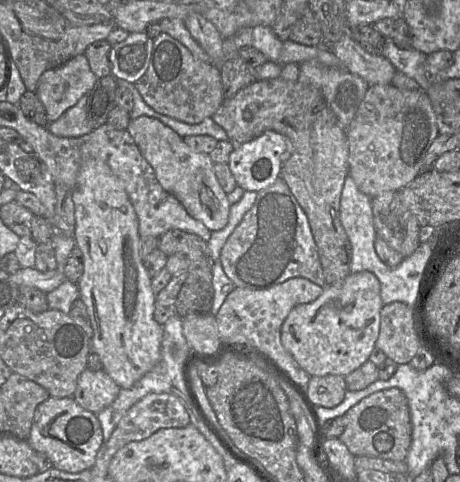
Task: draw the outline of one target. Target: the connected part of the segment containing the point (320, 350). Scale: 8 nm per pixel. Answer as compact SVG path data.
M369 271L350 273L340 282L324 286L316 300L291 309L281 326L281 343L310 376L333 374L345 377L369 360L379 335L382 306L378 278Z

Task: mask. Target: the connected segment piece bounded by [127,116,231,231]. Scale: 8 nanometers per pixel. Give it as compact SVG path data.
M140 116L131 120L127 131L154 169L163 189L175 196L190 216L201 221L210 231L219 231L227 225L231 205L228 194L218 182L214 162L208 154L193 151L173 129L153 117Z

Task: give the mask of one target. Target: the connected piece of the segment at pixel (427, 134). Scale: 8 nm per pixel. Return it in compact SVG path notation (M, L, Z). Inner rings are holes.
M392 84L371 85L346 135L349 175L361 192L374 198L388 191L400 191L424 170L424 157L438 136L438 126L426 92L402 90Z

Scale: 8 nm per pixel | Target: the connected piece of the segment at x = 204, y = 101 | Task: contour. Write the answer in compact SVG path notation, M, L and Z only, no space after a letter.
M164 32L154 39L147 71L135 87L153 110L188 124L199 124L212 117L224 101L219 66L194 57L183 44Z

